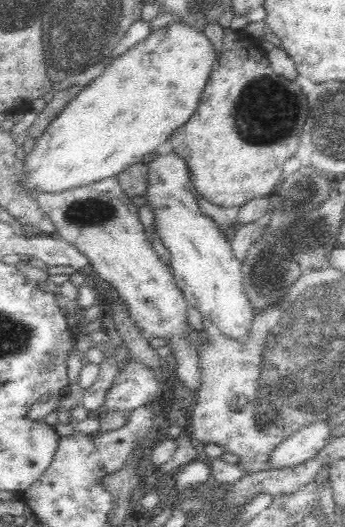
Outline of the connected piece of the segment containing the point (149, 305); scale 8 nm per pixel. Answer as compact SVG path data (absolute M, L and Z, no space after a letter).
M117 177L106 178L92 185L62 193L37 193L34 198L38 202L39 208L53 221L53 225L55 225L53 235L59 236L70 245L77 247L77 250L87 257L87 264L91 265L97 277L109 283L117 291L115 297L125 306L131 321L143 333L143 336L164 339L169 342L166 346L169 346L175 357L174 377L178 383L189 388L191 394L196 396L202 377L201 365L199 365L201 347L211 344L211 340L208 338L208 342L200 346L196 342L200 332L191 329L188 325L187 310L189 307L184 300L184 295L176 286L169 265L163 263L153 249L151 241L145 233L145 226L139 220L138 207L133 203L133 198L125 194Z

